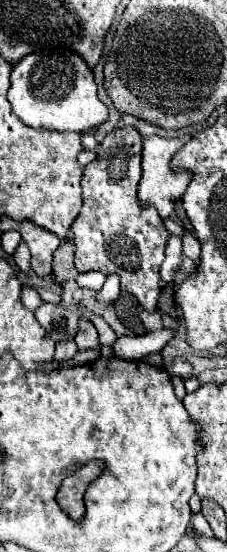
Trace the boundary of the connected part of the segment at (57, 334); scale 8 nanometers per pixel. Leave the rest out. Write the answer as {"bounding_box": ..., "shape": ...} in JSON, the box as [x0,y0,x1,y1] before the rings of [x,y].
{"bounding_box":[36,302,80,342],"shape":[[[44,302],[36,312],[36,320],[46,328],[48,336],[54,342],[66,342],[72,340],[78,332],[78,320],[80,314],[66,310],[60,304],[48,304]]]}

